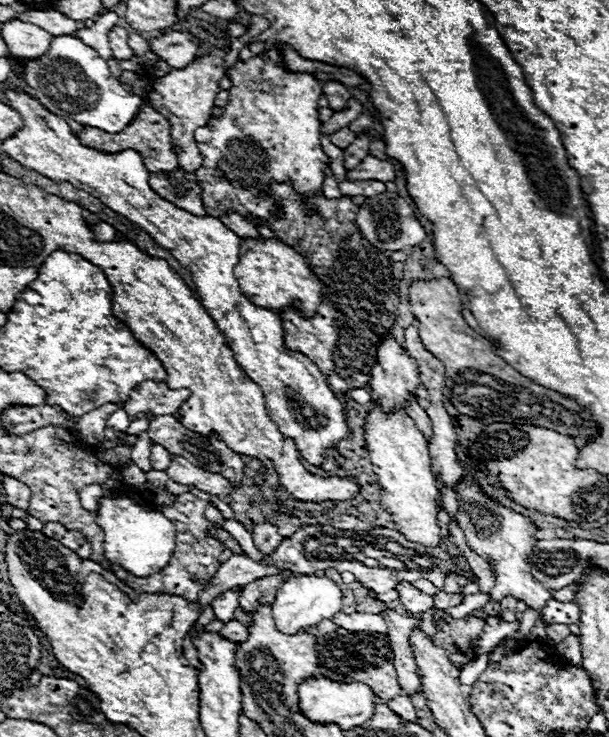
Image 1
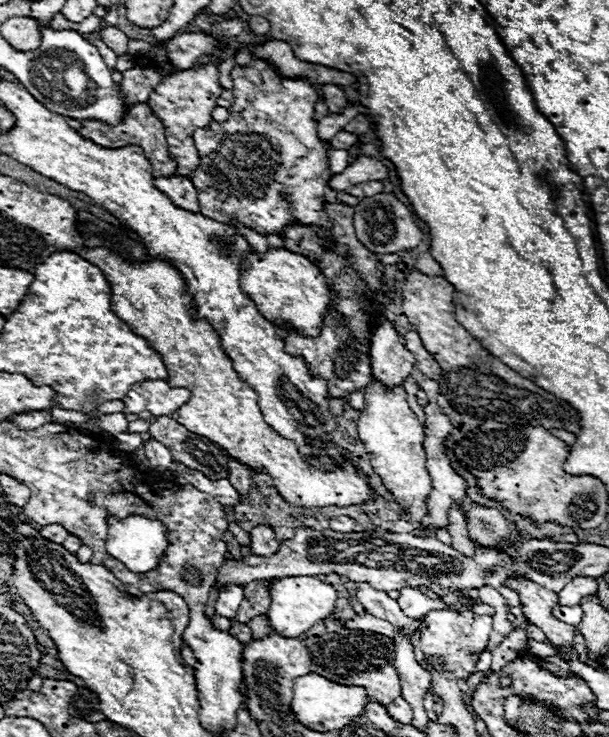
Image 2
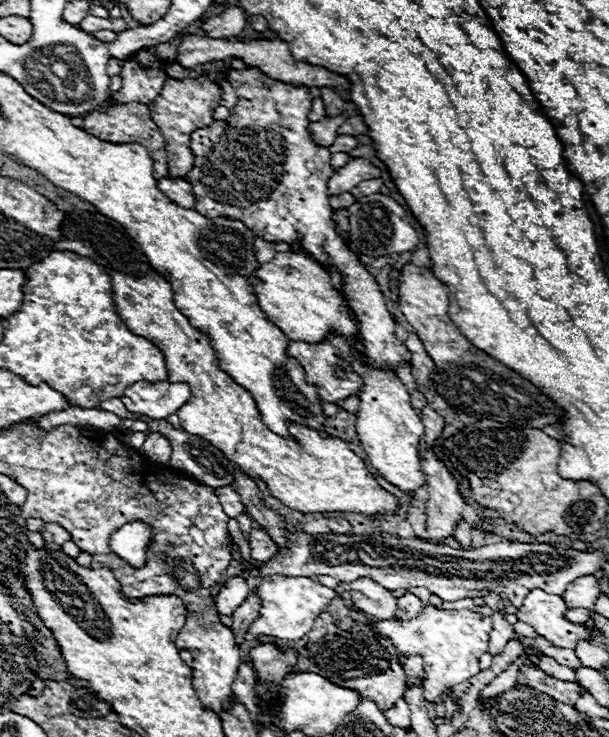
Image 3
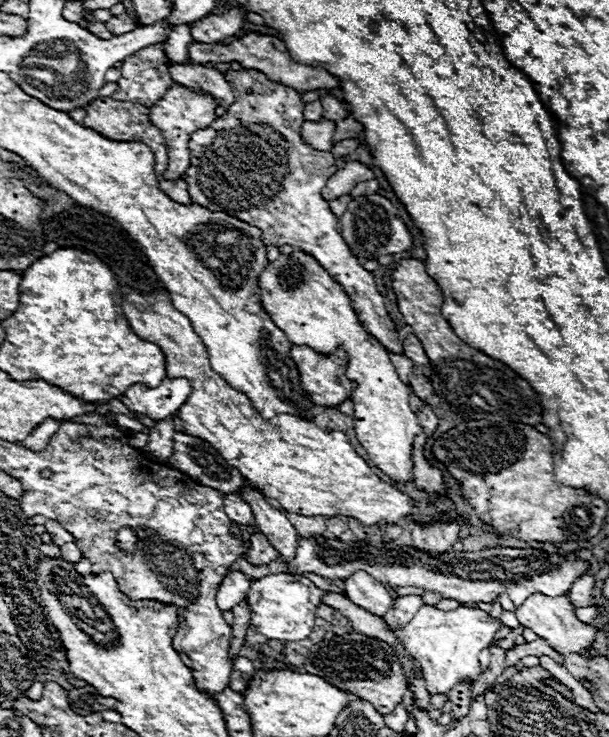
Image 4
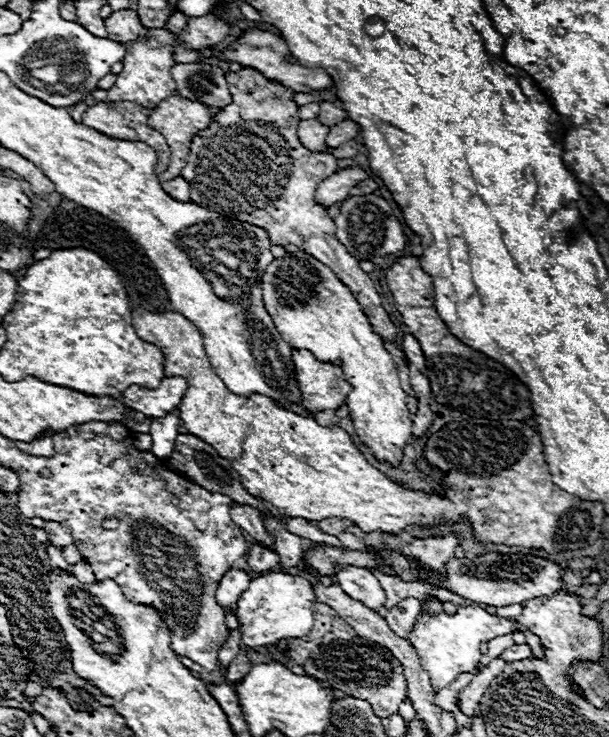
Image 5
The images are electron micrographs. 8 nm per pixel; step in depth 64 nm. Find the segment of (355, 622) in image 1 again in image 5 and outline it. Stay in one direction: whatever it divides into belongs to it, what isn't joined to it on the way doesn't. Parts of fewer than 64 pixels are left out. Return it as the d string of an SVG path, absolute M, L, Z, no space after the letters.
M462 606L454 616L440 614L440 616L428 618L420 614L416 618L416 624L408 640L414 644L422 666L428 670L432 686L446 688L458 674L470 672L478 666L480 642L492 640L504 634L514 634L514 632L520 632L520 628L516 628L516 620L492 616L480 606Z

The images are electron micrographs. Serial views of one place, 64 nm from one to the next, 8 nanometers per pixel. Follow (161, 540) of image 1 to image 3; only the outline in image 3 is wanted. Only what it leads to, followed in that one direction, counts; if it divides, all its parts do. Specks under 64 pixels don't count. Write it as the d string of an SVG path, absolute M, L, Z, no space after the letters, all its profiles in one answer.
M130 522L118 528L110 538L110 548L132 566L144 564L144 548L150 542L150 528L142 522Z

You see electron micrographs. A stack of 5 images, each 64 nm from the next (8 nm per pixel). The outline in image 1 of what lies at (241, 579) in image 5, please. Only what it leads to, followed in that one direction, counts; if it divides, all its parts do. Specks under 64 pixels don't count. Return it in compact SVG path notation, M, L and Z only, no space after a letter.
M234 588L222 592L220 596L216 596L214 602L212 602L212 608L214 608L216 618L218 620L224 620L224 622L234 620L234 612L238 608L238 600L240 600L240 592L234 590Z

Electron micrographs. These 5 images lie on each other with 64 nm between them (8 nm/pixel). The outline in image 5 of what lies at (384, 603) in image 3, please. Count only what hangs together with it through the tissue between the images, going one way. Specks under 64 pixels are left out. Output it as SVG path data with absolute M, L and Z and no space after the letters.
M344 566L344 568L336 570L334 576L350 598L360 600L364 606L368 606L372 610L378 610L380 606L384 606L384 602L386 602L384 590L378 584L378 580L374 578L374 574L368 572L366 568Z

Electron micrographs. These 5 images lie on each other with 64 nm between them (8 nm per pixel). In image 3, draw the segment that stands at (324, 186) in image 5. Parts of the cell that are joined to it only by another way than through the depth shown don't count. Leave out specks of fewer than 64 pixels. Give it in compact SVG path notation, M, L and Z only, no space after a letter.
M354 158L346 166L338 168L334 172L334 176L328 180L326 196L338 196L342 192L350 192L360 182L372 180L372 178L378 178L378 176L380 176L380 170L376 166L372 166L368 160Z

